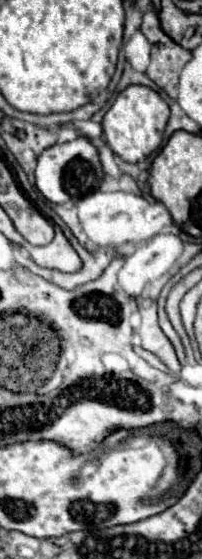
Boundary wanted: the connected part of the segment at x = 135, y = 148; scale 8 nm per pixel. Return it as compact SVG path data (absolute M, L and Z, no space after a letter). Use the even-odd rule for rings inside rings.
M130 85L116 97L116 101L102 119L104 141L124 161L128 163L144 161L162 145L162 133L168 117L170 117L170 109L154 89L142 85Z

